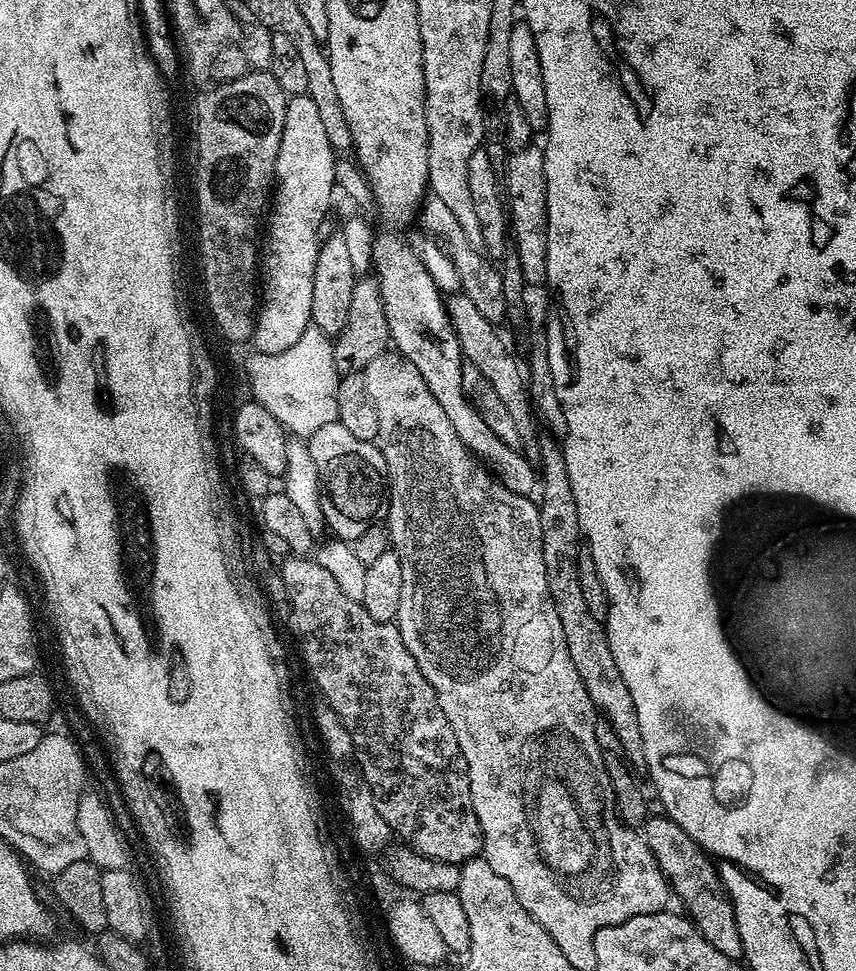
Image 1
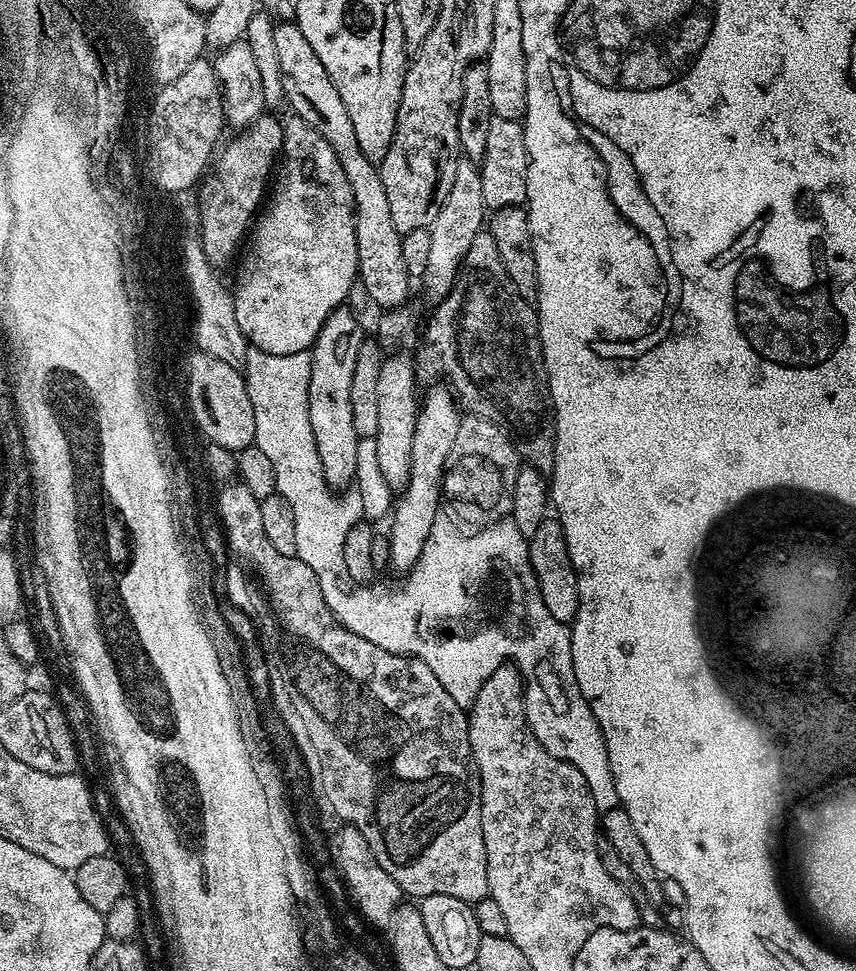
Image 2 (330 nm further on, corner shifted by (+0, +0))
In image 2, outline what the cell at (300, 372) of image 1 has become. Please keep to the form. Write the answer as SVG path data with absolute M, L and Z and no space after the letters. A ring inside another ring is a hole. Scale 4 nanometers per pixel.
M249 347L248 351L244 354L242 371L244 373L244 381L246 382L246 390L250 394L250 406L254 406L255 447L260 448L262 454L266 454L266 458L270 458L270 463L274 465L276 491L282 498L286 498L286 502L290 502L290 510L294 510L294 539L298 541L298 550L295 556L301 559L302 562L306 562L306 566L310 566L310 570L314 570L314 578L318 578L318 586L322 590L322 598L326 598L326 606L332 611L336 621L346 630L358 634L370 642L374 642L374 646L382 646L382 650L390 650L390 654L416 656L422 662L426 662L426 666L430 666L430 670L434 670L434 678L438 678L438 682L446 688L446 694L450 694L450 698L454 698L454 702L458 702L458 706L465 710L472 707L474 698L478 694L478 690L486 682L486 678L490 678L490 674L494 674L494 670L498 670L501 664L511 662L518 669L520 679L524 682L524 690L522 693L524 721L528 723L528 728L534 734L536 741L554 758L565 760L570 766L574 766L574 770L578 770L578 774L582 774L582 778L588 787L588 793L592 795L592 801L594 802L597 813L603 814L611 810L611 808L617 807L616 788L612 785L612 771L610 770L610 764L608 762L608 751L604 746L604 735L598 726L598 722L594 718L594 714L590 710L590 706L582 698L582 694L578 690L578 682L574 678L572 633L569 625L558 622L558 618L550 618L550 610L546 610L546 606L542 602L542 594L538 590L536 575L530 566L528 541L518 530L518 526L513 520L505 518L497 523L481 527L479 530L476 530L480 532L474 533L473 536L463 536L450 521L444 520L445 518L438 518L430 530L432 540L426 538L426 546L422 546L422 554L418 558L418 562L406 573L403 579L401 579L404 581L401 582L400 588L396 588L391 592L390 589L383 588L380 582L376 582L371 586L360 586L354 590L350 574L346 574L346 562L342 562L342 546L346 542L346 534L350 534L354 517L352 517L352 508L350 505L339 504L339 502L332 497L335 496L333 489L328 487L328 483L324 477L324 471L322 470L322 462L318 462L318 450L314 446L314 430L310 430L310 410L308 409L311 365L312 354L311 351L308 350L299 352L293 356L275 356L269 352L263 352L257 348Z

